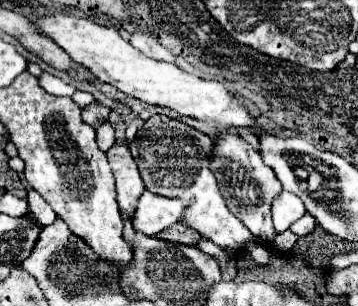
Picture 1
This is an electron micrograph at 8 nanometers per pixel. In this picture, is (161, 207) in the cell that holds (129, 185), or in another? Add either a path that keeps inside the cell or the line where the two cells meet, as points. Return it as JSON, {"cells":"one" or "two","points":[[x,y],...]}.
{"cells":"two","points":[[131,219],[131,215],[136,211],[137,201],[140,199],[141,193],[144,192],[145,189]]}

